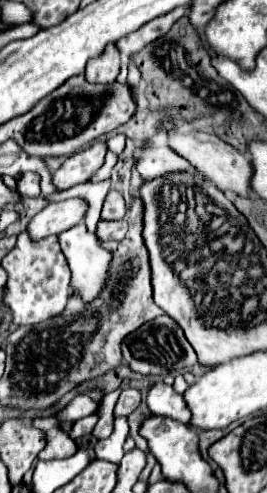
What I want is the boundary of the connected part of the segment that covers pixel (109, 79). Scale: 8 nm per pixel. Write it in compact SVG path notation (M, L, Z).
M116 45L106 47L106 55L94 59L94 63L88 63L84 71L90 83L104 83L104 85L116 83L118 73L120 73L120 55Z

